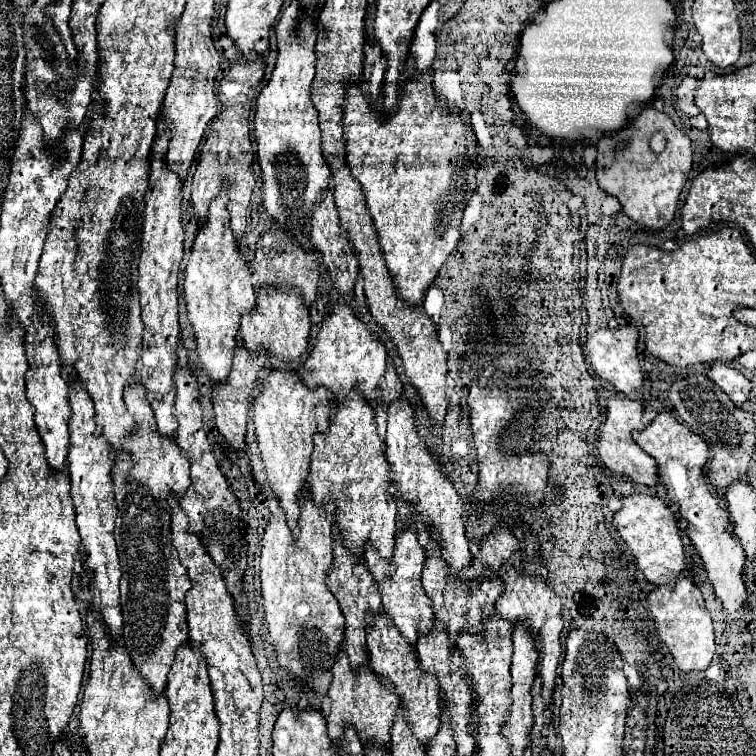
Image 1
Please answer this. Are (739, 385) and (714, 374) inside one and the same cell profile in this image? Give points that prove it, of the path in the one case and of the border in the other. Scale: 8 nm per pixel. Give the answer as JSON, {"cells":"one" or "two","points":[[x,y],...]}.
{"cells":"one","points":[[729,374]]}

